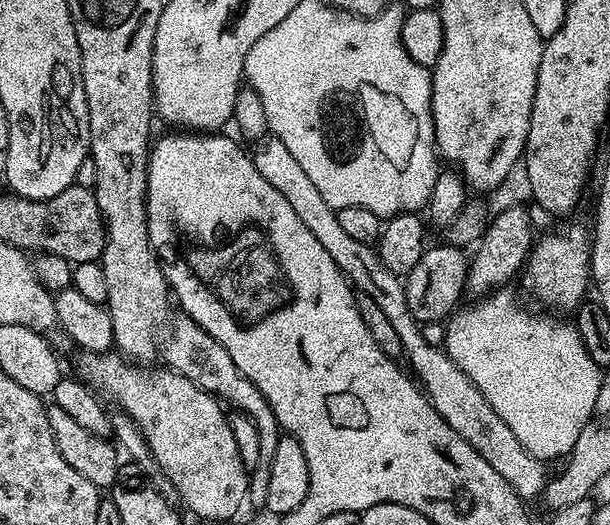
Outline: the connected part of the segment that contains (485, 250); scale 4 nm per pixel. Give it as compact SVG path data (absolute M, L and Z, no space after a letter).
M514 204L506 208L502 213L495 215L486 226L480 243L473 249L468 260L466 270L466 292L481 298L495 290L501 289L509 282L510 278L523 271L530 249L534 247L536 231L530 221L530 212L520 205Z

